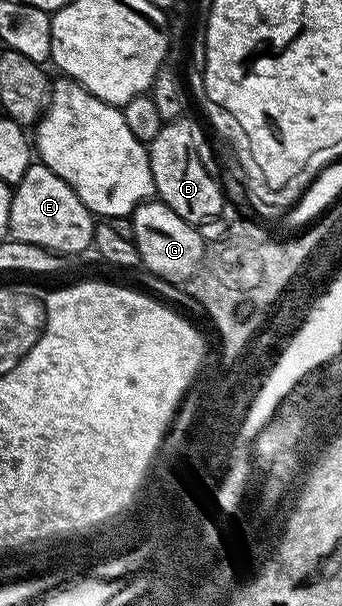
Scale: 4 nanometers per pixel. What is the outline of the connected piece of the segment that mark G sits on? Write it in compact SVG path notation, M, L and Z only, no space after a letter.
M160 198L141 201L131 219L135 226L133 244L138 248L143 268L173 284L184 285L188 282L201 264L201 256L205 252L206 241L201 239L200 231L179 218L179 214L175 214L175 210L171 210L171 206L164 204Z

